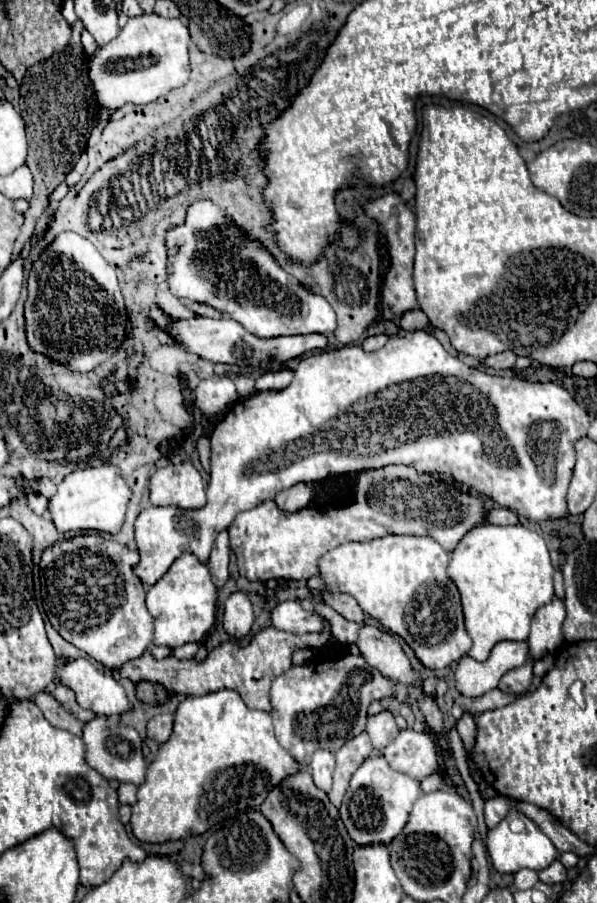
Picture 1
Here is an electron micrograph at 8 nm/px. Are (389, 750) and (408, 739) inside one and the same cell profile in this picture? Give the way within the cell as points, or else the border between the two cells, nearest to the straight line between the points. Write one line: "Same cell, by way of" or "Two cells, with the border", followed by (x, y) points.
Same cell, by way of (399, 746)

